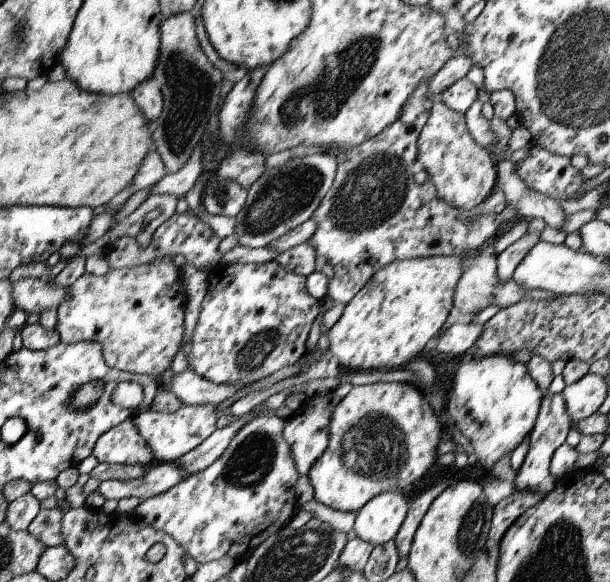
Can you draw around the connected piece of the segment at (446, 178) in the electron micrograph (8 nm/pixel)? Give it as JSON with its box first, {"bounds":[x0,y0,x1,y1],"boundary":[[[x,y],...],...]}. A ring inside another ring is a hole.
{"bounds":[417,98,495,210],"boundary":[[[440,98],[434,100],[428,120],[418,136],[417,160],[422,162],[436,185],[437,198],[458,207],[458,210],[472,210],[495,190],[494,158],[470,136],[465,114],[454,112]]]}

